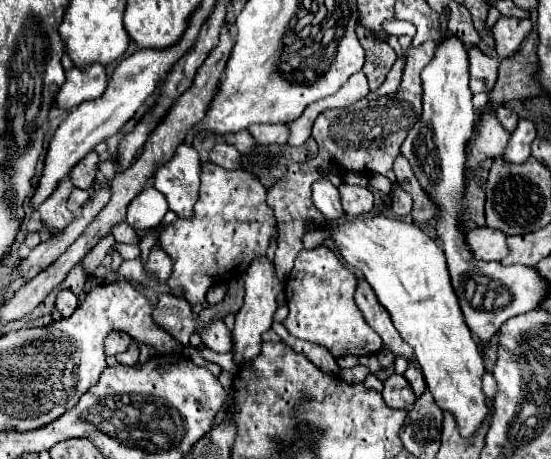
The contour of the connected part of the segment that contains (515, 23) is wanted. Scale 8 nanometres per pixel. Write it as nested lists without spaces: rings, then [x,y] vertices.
[[[501,16],[495,22],[495,26],[493,26],[497,56],[499,58],[511,56],[519,48],[519,44],[525,40],[525,36],[529,34],[531,26],[533,26],[531,18],[509,18],[509,16]]]

